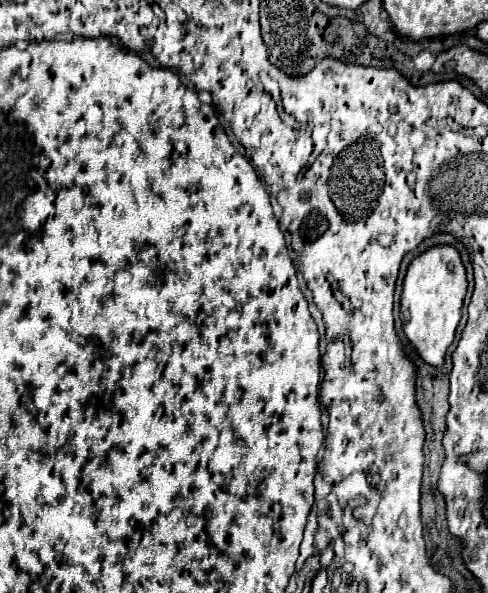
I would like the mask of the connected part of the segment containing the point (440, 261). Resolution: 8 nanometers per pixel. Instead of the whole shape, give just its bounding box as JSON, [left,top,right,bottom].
[400,245,466,367]

